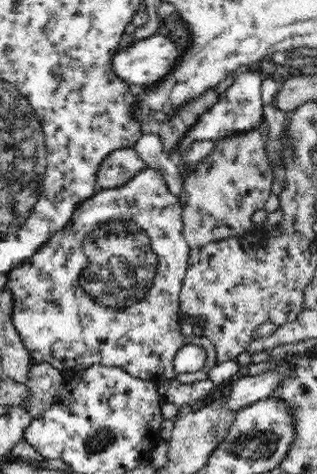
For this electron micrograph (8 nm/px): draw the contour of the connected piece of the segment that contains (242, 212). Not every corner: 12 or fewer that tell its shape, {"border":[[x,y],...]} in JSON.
{"border":[[257,130],[216,139],[183,173],[196,252],[258,228],[273,170]]}

